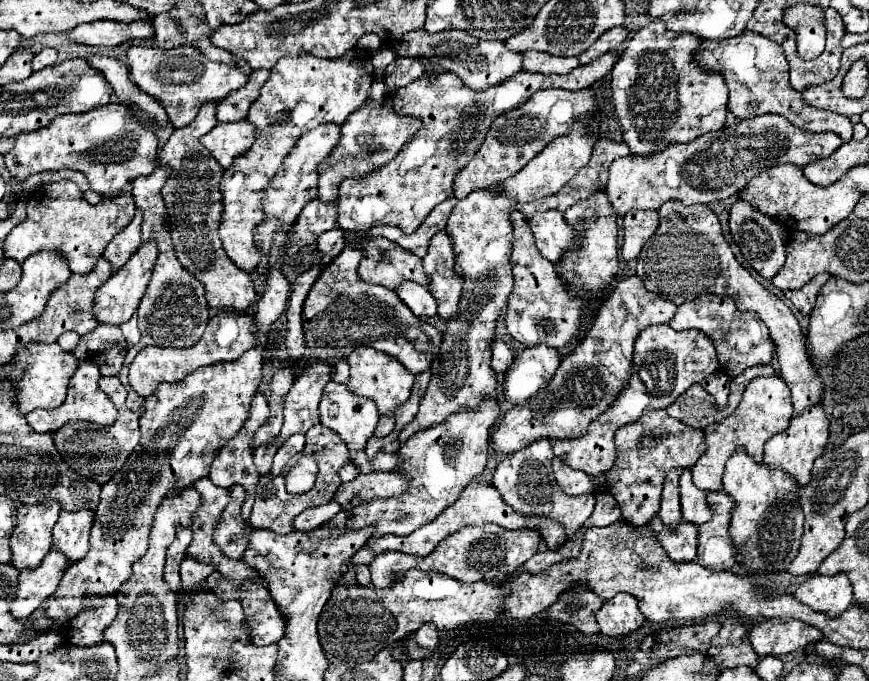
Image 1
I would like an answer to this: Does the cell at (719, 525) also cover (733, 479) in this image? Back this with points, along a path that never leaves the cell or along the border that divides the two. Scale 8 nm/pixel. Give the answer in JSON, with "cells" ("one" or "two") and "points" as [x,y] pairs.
{"cells":"two","points":[[723,490],[736,503],[730,524],[730,534],[732,540],[739,546],[738,563]]}

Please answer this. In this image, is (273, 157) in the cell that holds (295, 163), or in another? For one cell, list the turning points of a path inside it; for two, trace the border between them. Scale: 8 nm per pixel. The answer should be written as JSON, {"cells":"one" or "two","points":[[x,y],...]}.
{"cells":"two","points":[[265,196],[267,194],[267,187],[281,168],[291,149],[295,147],[307,131],[315,129]]}

